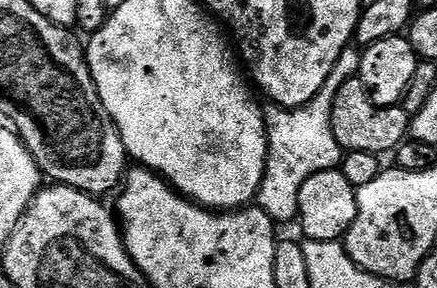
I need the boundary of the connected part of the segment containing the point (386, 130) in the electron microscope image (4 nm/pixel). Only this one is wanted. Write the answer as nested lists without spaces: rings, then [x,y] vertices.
[[[356,77],[344,81],[344,85],[340,85],[340,93],[336,93],[336,101],[332,101],[332,133],[343,152],[359,151],[379,157],[385,156],[385,151],[393,152],[409,136],[411,118],[401,105],[372,105],[364,85]]]

